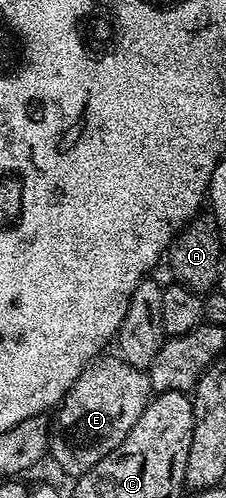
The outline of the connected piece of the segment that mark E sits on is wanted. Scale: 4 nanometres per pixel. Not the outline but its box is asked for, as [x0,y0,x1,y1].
[48,355,150,478]

